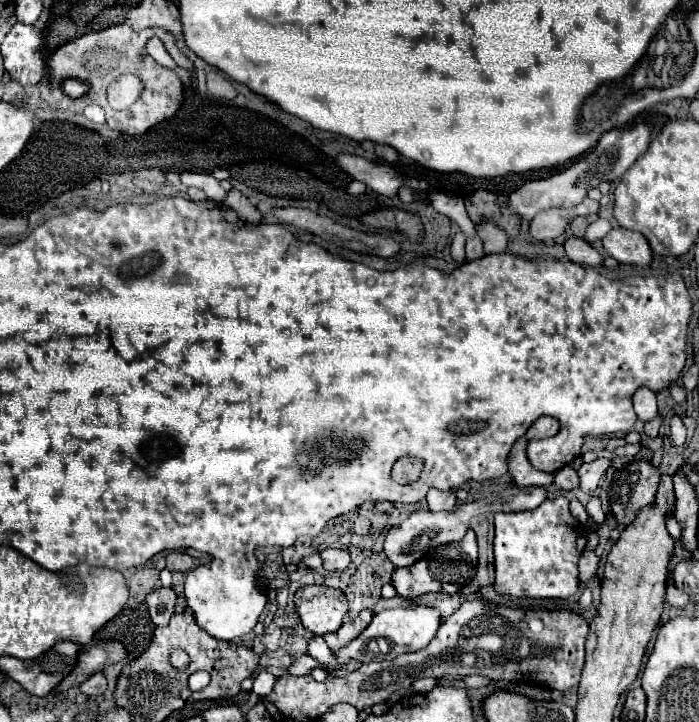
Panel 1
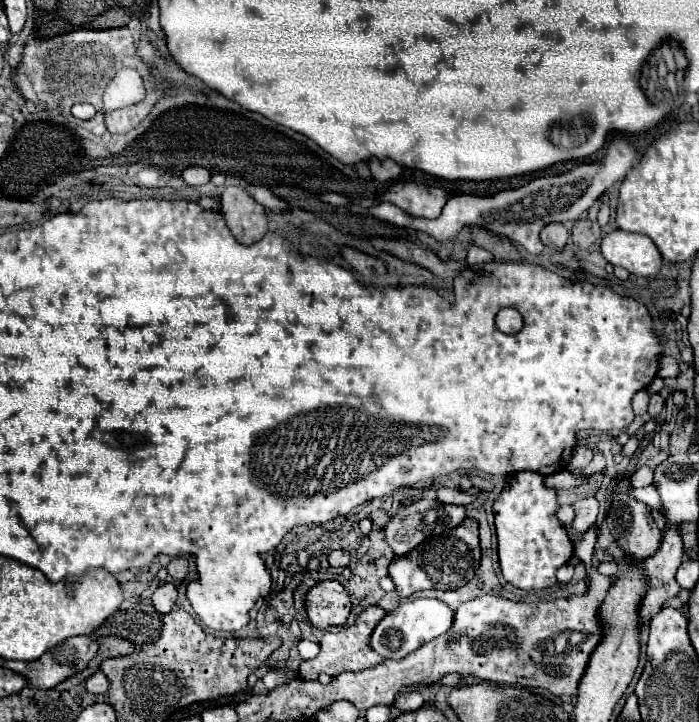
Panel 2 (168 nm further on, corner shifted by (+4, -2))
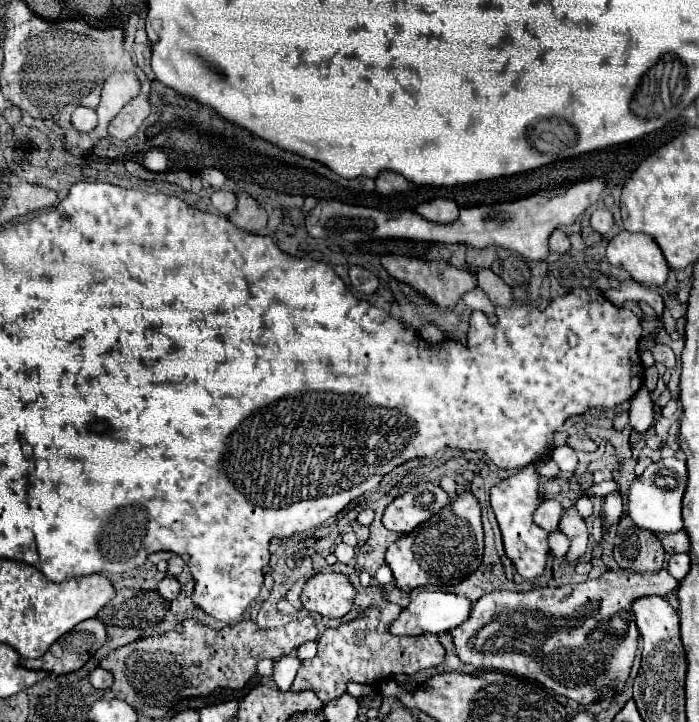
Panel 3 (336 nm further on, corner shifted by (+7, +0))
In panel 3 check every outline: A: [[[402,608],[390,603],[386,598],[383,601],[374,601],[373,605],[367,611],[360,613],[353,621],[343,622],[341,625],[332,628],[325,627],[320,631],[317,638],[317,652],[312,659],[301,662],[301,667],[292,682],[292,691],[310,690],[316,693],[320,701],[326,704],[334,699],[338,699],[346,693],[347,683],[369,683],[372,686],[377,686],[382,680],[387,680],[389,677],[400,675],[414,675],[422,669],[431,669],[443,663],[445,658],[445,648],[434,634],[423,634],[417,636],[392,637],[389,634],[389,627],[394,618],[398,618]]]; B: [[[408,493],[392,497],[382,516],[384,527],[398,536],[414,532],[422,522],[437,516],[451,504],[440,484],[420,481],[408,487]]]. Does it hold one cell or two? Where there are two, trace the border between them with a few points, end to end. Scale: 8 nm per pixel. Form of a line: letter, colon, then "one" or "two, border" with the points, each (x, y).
A: one
B: one

